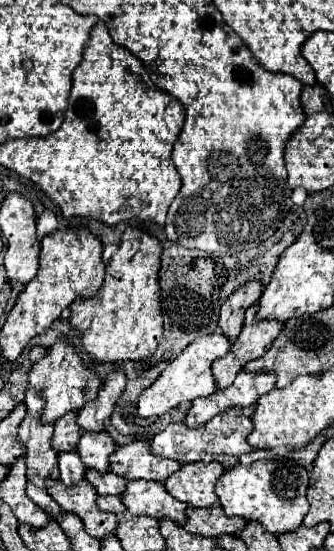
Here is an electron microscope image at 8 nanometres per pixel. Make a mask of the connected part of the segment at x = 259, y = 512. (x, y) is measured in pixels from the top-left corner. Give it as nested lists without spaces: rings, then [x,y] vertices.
[[[288,457],[260,459],[248,467],[236,465],[218,479],[216,489],[226,515],[244,517],[246,521],[258,521],[268,533],[274,535],[294,533],[296,529],[300,529],[302,519],[310,509],[310,503],[306,499],[308,471],[292,463]]]

